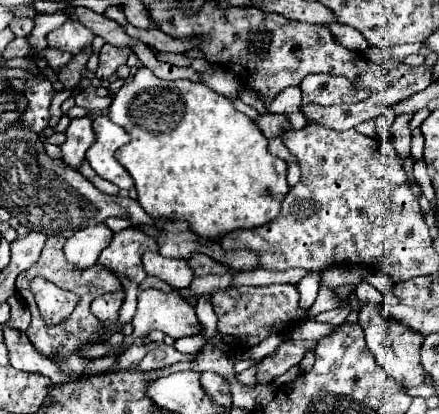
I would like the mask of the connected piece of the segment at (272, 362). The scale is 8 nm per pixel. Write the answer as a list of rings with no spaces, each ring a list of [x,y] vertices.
[[[286,340],[280,344],[276,354],[266,356],[258,364],[258,374],[256,382],[260,384],[270,384],[272,378],[288,372],[292,366],[298,366],[300,360],[304,358],[306,352],[314,352],[316,342],[314,340]]]

